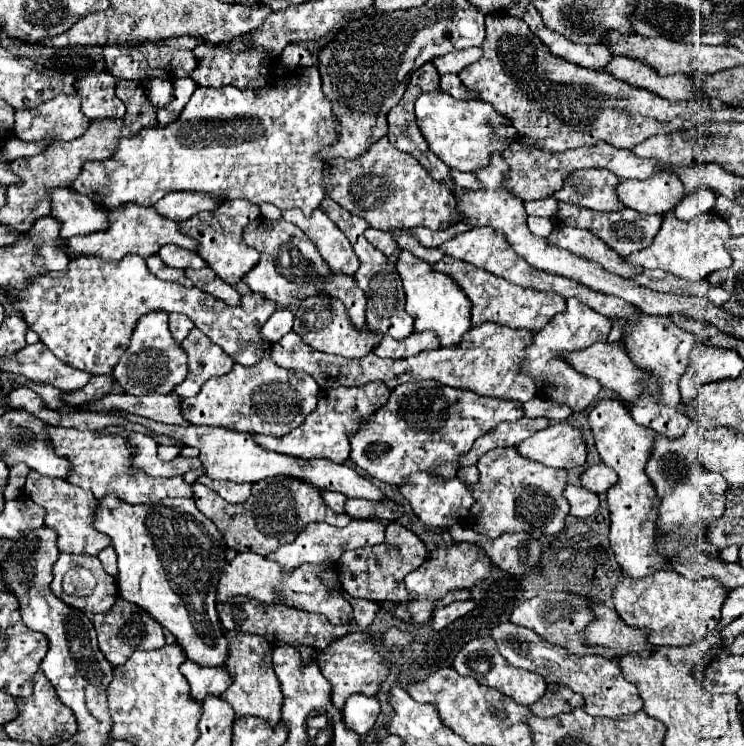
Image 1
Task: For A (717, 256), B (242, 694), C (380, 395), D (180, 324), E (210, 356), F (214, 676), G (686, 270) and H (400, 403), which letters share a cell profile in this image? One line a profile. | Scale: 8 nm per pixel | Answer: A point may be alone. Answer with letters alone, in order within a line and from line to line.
A G
B
C
D
E
F
H

